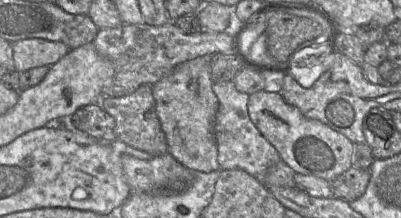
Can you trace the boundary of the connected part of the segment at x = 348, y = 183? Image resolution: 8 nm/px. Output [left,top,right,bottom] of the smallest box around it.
[330,167,370,202]

